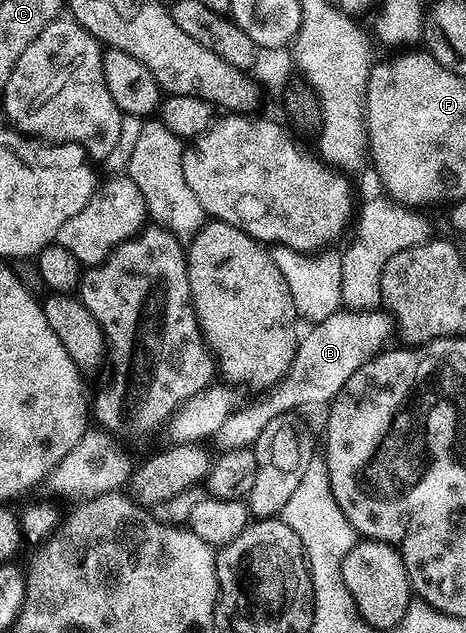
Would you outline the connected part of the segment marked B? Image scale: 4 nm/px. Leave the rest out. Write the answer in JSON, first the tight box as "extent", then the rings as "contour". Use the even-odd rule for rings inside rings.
{"extent":[213,307,397,450],"contour":[[[343,307],[338,312],[329,315],[324,321],[312,324],[308,329],[304,337],[302,334],[298,338],[293,363],[287,368],[287,372],[268,388],[271,390],[264,397],[259,397],[256,401],[249,402],[248,405],[247,402],[240,404],[239,408],[229,415],[229,419],[225,419],[225,424],[216,431],[213,441],[214,444],[220,445],[220,450],[245,449],[254,446],[261,431],[265,431],[265,426],[272,419],[277,419],[277,415],[303,411],[299,409],[305,408],[306,405],[324,404],[323,406],[326,406],[334,401],[341,387],[349,383],[349,375],[353,375],[353,371],[357,371],[362,365],[372,361],[378,353],[384,352],[392,344],[391,336],[395,337],[397,333],[397,325],[392,315],[382,308],[348,309]]]}

